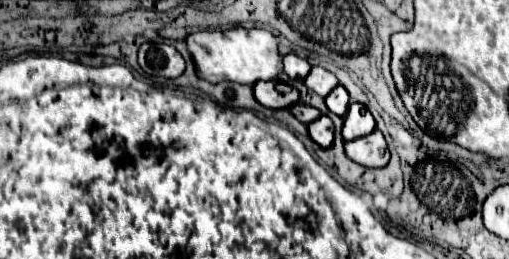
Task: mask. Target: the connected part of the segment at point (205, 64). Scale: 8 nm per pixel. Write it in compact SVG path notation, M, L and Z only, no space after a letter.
M232 27L224 31L196 31L186 37L188 51L194 59L196 73L200 79L206 79L210 83L222 83L222 81L234 81L234 83L246 83L254 85L256 81L264 79L276 79L276 75L282 71L282 57L278 55L278 41L276 37L260 27Z

